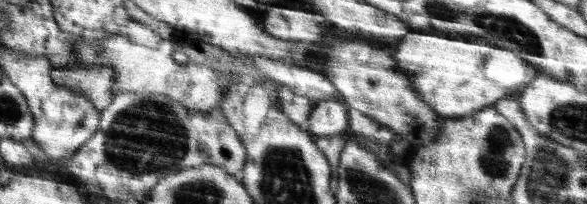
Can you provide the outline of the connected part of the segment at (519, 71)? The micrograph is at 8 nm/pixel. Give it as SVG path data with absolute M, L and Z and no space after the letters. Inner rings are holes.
M413 31L402 37L401 41L393 48L394 58L399 67L411 80L415 93L418 93L425 100L431 109L444 118L455 118L475 113L480 109L492 106L502 98L516 96L531 83L531 80L538 75L539 69L536 65L522 58L510 49L501 48L488 41L481 39L463 39L453 37L447 33L417 33Z

